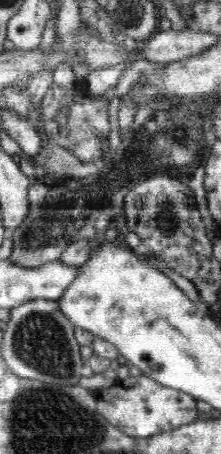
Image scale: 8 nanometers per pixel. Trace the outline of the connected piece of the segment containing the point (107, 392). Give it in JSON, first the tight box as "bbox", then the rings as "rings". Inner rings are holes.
{"bbox":[96,376,200,438],"rings":[[[129,376],[119,380],[116,386],[104,388],[97,392],[96,410],[111,425],[132,438],[149,438],[155,434],[165,434],[166,431],[194,422],[200,418],[197,411],[197,399],[182,390],[172,390],[159,384],[154,379],[141,376]]]}

